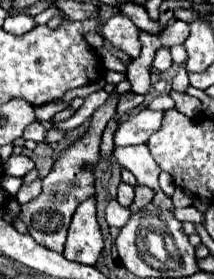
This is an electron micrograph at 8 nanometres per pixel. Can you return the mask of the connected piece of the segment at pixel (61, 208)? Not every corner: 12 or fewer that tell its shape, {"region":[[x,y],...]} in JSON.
{"region":[[120,94],[62,152],[42,194],[18,218],[44,248],[64,252],[70,220],[94,194],[92,164]]}

